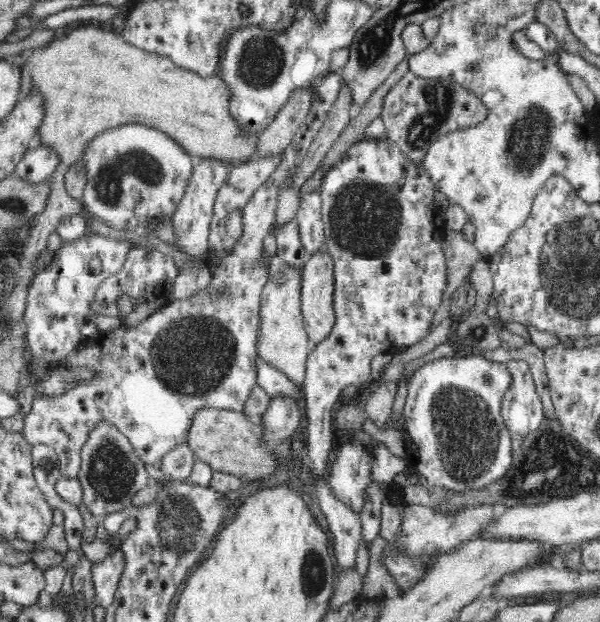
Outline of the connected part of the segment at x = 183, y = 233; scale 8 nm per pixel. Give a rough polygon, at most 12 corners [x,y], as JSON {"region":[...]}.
{"region":[[195,158],[171,215],[187,257],[208,252],[214,202],[231,166]]}

